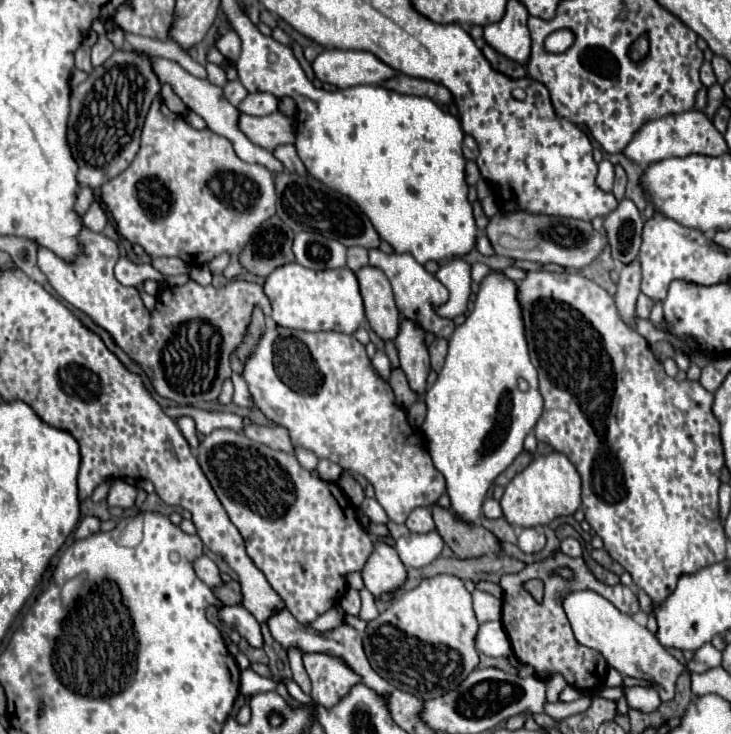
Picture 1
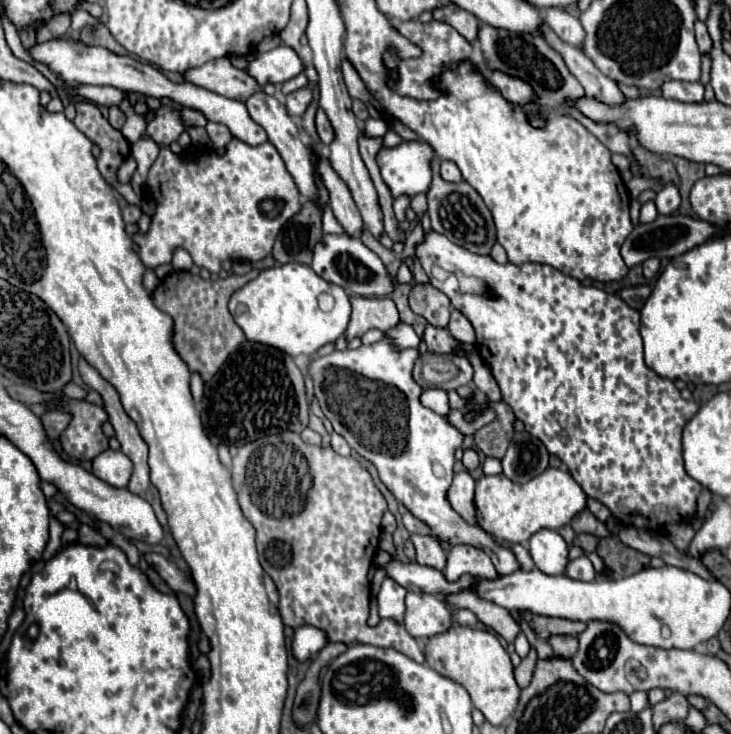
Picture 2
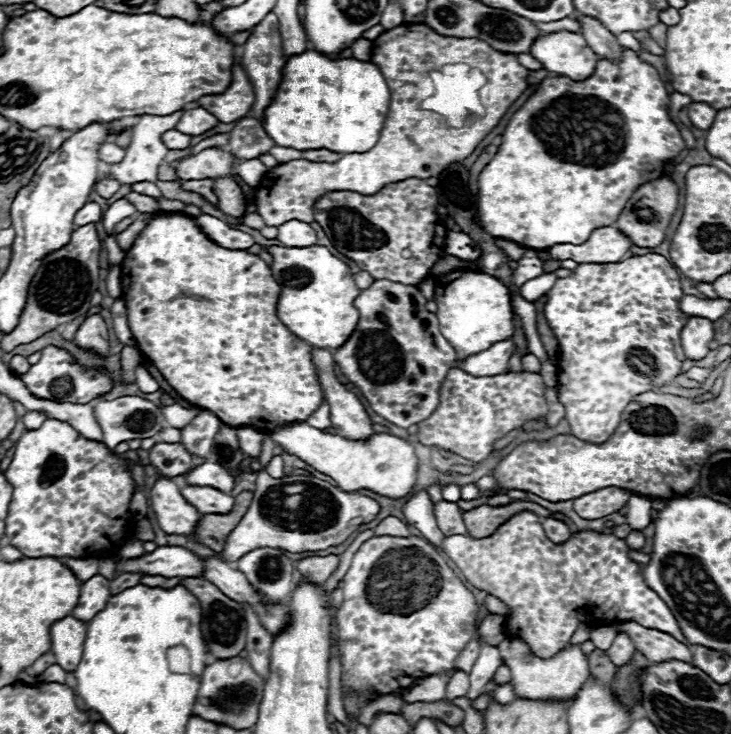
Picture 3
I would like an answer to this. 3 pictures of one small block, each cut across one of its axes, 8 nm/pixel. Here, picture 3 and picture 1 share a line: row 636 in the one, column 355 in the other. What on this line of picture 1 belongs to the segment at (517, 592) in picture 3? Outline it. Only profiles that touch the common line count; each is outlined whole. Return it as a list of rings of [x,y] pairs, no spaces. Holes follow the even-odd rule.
[[[214,430],[200,442],[200,468],[232,524],[240,530],[252,562],[286,602],[288,612],[302,624],[310,624],[328,612],[346,592],[346,574],[360,572],[374,546],[368,532],[356,520],[356,510],[344,492],[332,482],[314,478],[298,464],[294,454],[272,450],[234,430]],[[304,654],[304,666],[312,680],[312,700],[318,706],[336,706],[350,690],[360,682],[348,666],[342,666],[338,658],[326,658],[326,654]]]

